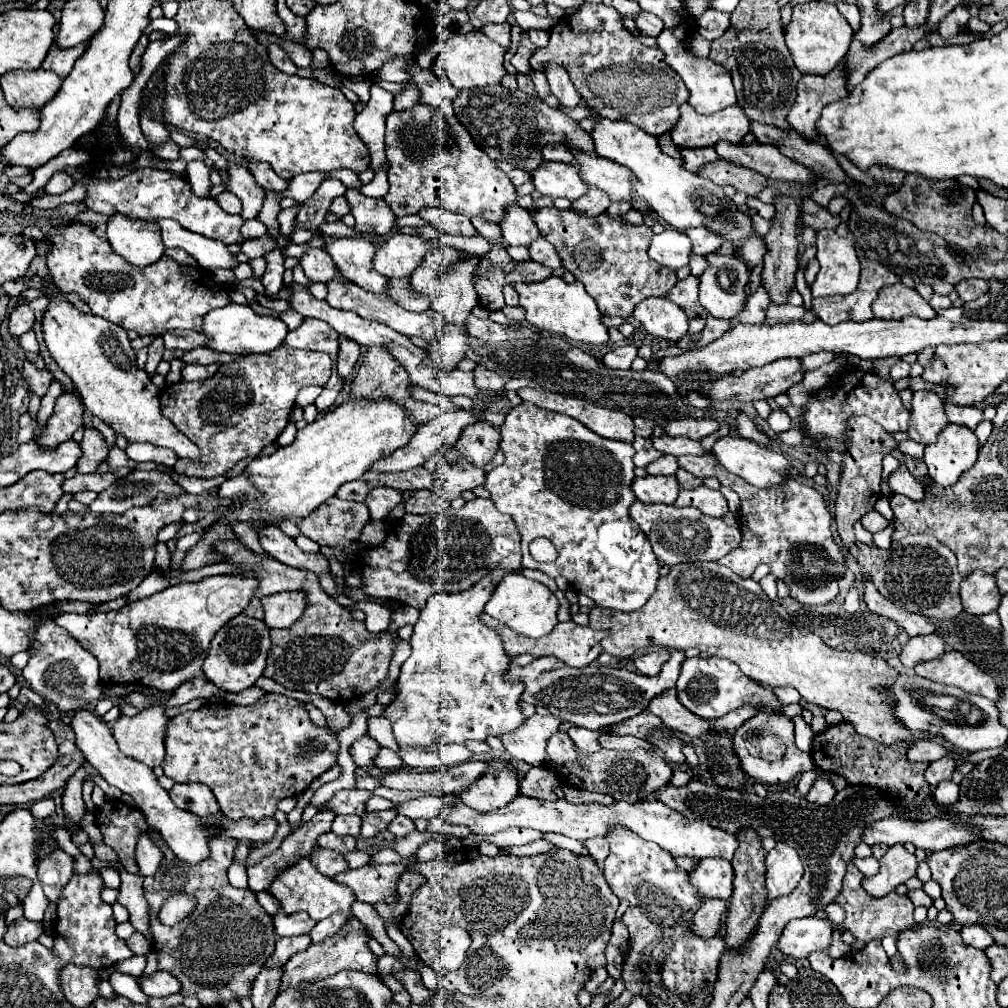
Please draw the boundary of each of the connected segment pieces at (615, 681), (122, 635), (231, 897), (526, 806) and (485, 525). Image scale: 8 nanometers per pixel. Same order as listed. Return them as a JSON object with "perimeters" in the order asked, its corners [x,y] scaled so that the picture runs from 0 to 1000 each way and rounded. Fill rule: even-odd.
{"perimeters":[[[[671,646],[659,660],[659,666],[651,672],[639,672],[635,668],[613,664],[613,662],[599,662],[599,660],[583,660],[583,662],[563,662],[552,652],[536,652],[522,662],[514,662],[506,658],[504,666],[500,668],[502,676],[520,678],[518,693],[526,699],[538,699],[556,715],[565,715],[581,723],[593,723],[597,719],[611,719],[619,713],[635,709],[643,695],[655,689],[661,684],[671,682],[675,662],[679,658],[679,646]]],[[[212,570],[194,578],[165,582],[119,606],[95,610],[62,608],[54,616],[97,654],[103,680],[133,678],[171,686],[183,676],[202,672],[200,658],[210,632],[224,616],[246,602],[254,584],[256,574],[250,570]]],[[[208,830],[206,832],[208,848],[202,856],[196,856],[196,858],[187,858],[187,856],[175,852],[175,848],[171,844],[163,844],[163,854],[161,854],[159,862],[155,864],[155,868],[143,870],[143,888],[149,898],[149,920],[153,926],[153,943],[157,947],[157,961],[169,963],[181,975],[179,987],[196,989],[200,999],[220,999],[222,993],[248,989],[250,973],[258,965],[262,953],[270,947],[272,936],[274,936],[270,910],[258,900],[258,896],[254,894],[254,886],[248,880],[234,882],[226,876],[224,864],[230,856],[234,838],[236,838],[236,834],[230,830]],[[161,880],[179,880],[181,886],[194,890],[196,898],[194,898],[192,906],[188,906],[177,918],[171,918],[171,920],[161,918],[155,908],[157,908],[157,902],[161,900],[161,890],[167,890],[171,886]]],[[[421,789],[415,791],[411,795],[399,797],[393,801],[395,809],[403,809],[407,813],[429,813],[433,809],[440,809],[442,814],[452,816],[452,818],[462,818],[466,820],[470,826],[478,826],[478,828],[488,828],[494,826],[498,822],[504,820],[526,820],[532,824],[548,824],[548,826],[556,826],[573,834],[581,834],[587,830],[599,830],[603,828],[603,824],[611,818],[617,818],[625,824],[629,824],[633,830],[637,830],[639,834],[649,834],[655,840],[659,840],[665,848],[669,850],[718,850],[718,852],[726,852],[732,834],[726,826],[720,826],[712,820],[706,820],[704,816],[700,816],[698,813],[683,813],[671,805],[667,805],[665,801],[661,801],[659,797],[655,797],[653,793],[645,793],[645,795],[635,795],[635,797],[621,797],[621,795],[609,795],[607,799],[597,799],[597,797],[581,797],[581,799],[567,799],[562,797],[560,793],[554,795],[538,795],[538,793],[528,793],[528,791],[512,791],[508,797],[504,797],[504,801],[496,801],[496,805],[488,805],[488,807],[474,807],[462,799],[456,797],[456,801],[444,805],[444,797],[448,797],[448,789]]],[[[472,493],[462,497],[458,505],[444,505],[433,511],[401,511],[381,541],[361,547],[357,566],[363,590],[421,604],[431,588],[462,586],[484,568],[494,576],[502,568],[516,566],[516,555],[512,519],[506,511],[496,509],[488,495]]]]}

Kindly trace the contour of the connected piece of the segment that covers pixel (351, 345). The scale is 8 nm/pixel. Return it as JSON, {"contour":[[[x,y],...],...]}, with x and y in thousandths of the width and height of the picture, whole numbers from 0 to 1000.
{"contour":[[[337,334],[335,342],[337,342],[337,348],[335,348],[333,366],[335,366],[337,374],[343,376],[349,370],[353,358],[357,354],[357,342],[351,336],[345,336],[345,334]]]}

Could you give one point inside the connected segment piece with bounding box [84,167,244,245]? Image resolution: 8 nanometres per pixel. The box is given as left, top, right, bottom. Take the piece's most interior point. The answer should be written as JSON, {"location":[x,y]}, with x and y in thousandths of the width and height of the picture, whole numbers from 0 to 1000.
{"location":[146,190]}

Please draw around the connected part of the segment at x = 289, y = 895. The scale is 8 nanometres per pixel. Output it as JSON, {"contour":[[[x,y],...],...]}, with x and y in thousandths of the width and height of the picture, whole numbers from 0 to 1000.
{"contour":[[[300,850],[296,856],[292,856],[290,860],[284,860],[282,864],[278,864],[268,880],[268,886],[278,894],[278,900],[282,904],[286,904],[286,908],[294,906],[294,904],[304,904],[312,914],[319,914],[325,908],[329,908],[331,904],[337,904],[339,908],[345,908],[345,912],[349,910],[347,898],[353,894],[353,890],[349,888],[349,884],[345,884],[345,880],[333,876],[331,872],[319,868],[308,854],[308,850]]]}

